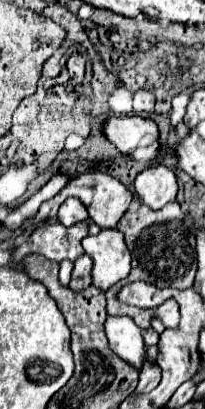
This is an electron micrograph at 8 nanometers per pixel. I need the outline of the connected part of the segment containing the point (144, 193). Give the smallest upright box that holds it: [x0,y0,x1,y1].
[135,165,177,209]

